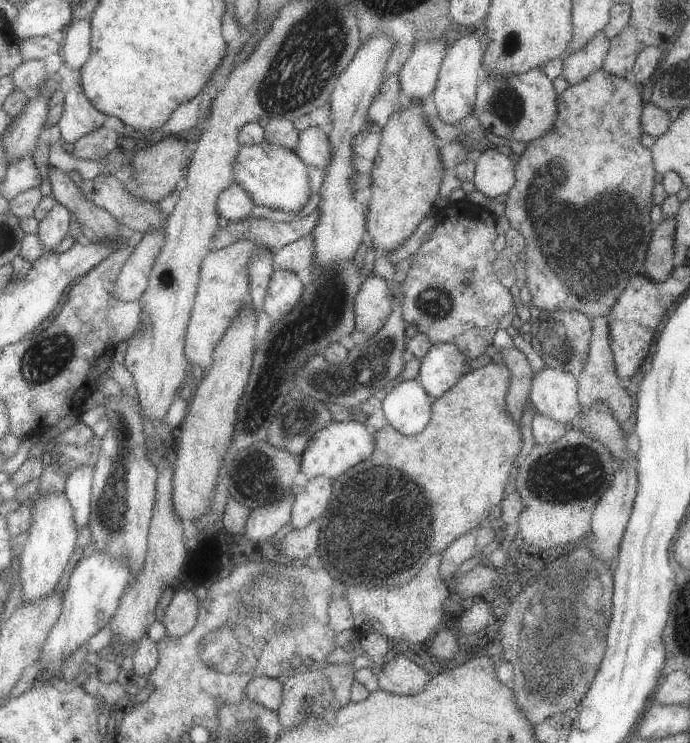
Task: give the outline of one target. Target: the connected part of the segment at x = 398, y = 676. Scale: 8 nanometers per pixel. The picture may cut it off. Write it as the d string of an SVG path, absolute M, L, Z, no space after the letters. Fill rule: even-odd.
M395 656L383 664L377 672L379 690L397 694L397 696L415 696L423 690L429 676L415 662L405 656Z

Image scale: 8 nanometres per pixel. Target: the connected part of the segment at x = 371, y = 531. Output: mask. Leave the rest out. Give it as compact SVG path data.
M487 364L481 366L477 370L471 370L469 374L461 376L443 396L433 400L431 406L431 418L429 424L425 424L425 428L415 434L415 436L403 436L401 432L393 430L391 426L385 426L381 430L377 430L373 434L373 452L369 458L365 458L363 462L355 464L353 468L349 468L347 472L343 472L341 476L337 476L335 480L331 480L333 488L331 488L331 508L325 508L321 520L317 520L317 528L321 528L321 544L317 544L317 560L321 560L321 564L317 564L317 568L325 568L325 572L329 572L329 576L333 576L333 580L337 580L337 584L347 584L347 586L363 586L363 588L397 588L407 584L423 566L423 562L431 556L431 554L441 554L441 550L445 550L449 544L453 544L453 540L457 540L463 534L473 532L479 524L485 522L487 514L495 508L495 504L499 500L503 500L503 488L507 484L507 476L513 468L513 460L519 454L521 448L521 434L515 422L511 422L509 414L505 412L505 392L509 388L509 370L505 366L499 364Z

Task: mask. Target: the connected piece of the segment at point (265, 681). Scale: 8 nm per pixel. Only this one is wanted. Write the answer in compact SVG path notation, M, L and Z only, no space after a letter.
M259 676L253 678L247 688L245 688L245 696L251 702L257 702L273 712L277 712L281 708L283 702L283 678L267 678L267 676Z

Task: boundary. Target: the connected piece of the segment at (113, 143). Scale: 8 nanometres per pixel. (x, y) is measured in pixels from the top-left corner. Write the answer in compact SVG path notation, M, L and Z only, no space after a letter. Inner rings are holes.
M97 128L97 130L89 132L87 136L81 136L79 140L75 140L69 156L71 158L81 158L81 160L101 162L107 154L111 154L115 148L119 148L117 138L121 138L121 136L115 130Z

